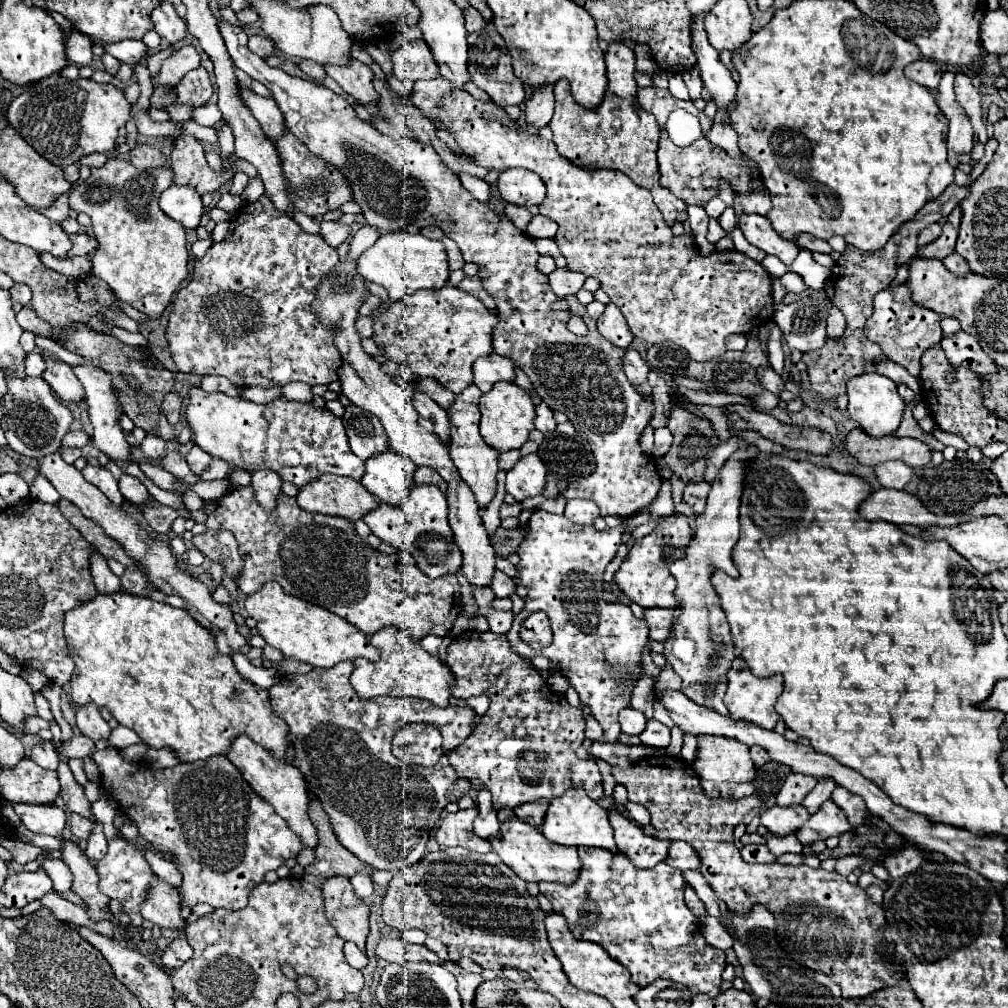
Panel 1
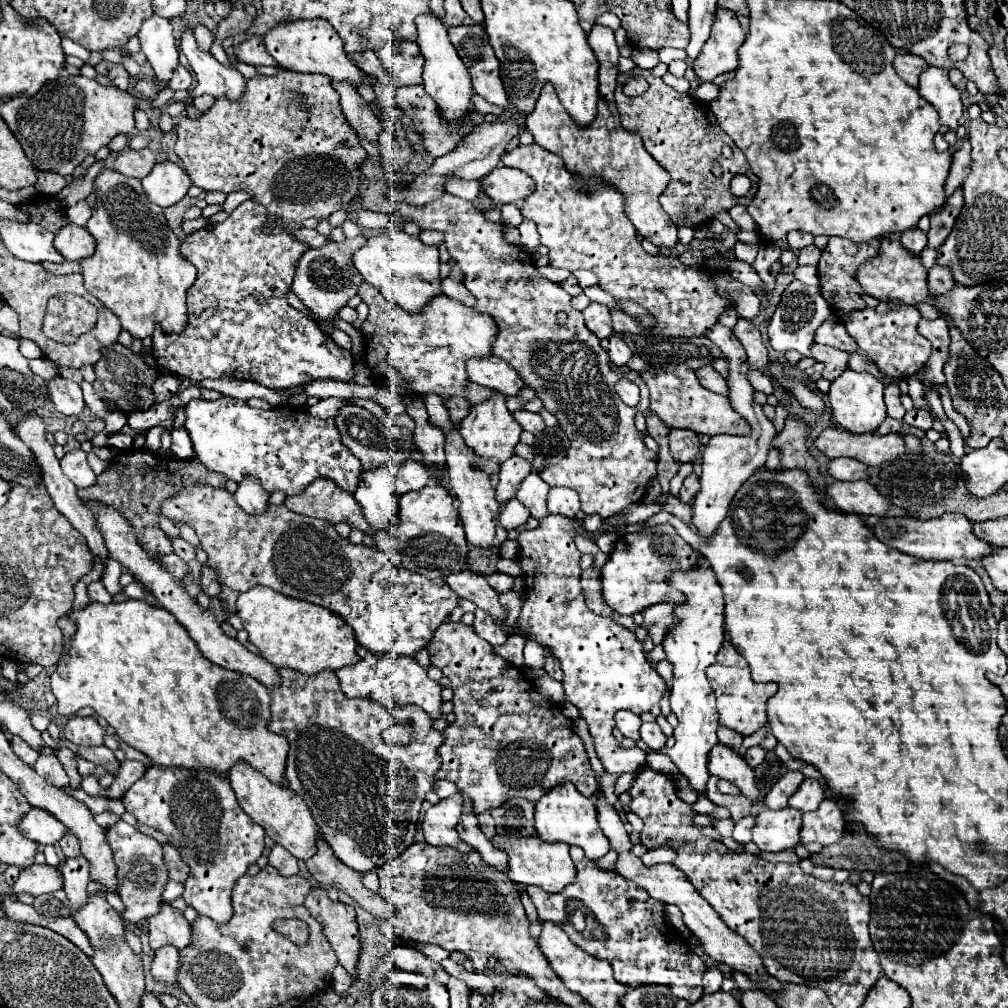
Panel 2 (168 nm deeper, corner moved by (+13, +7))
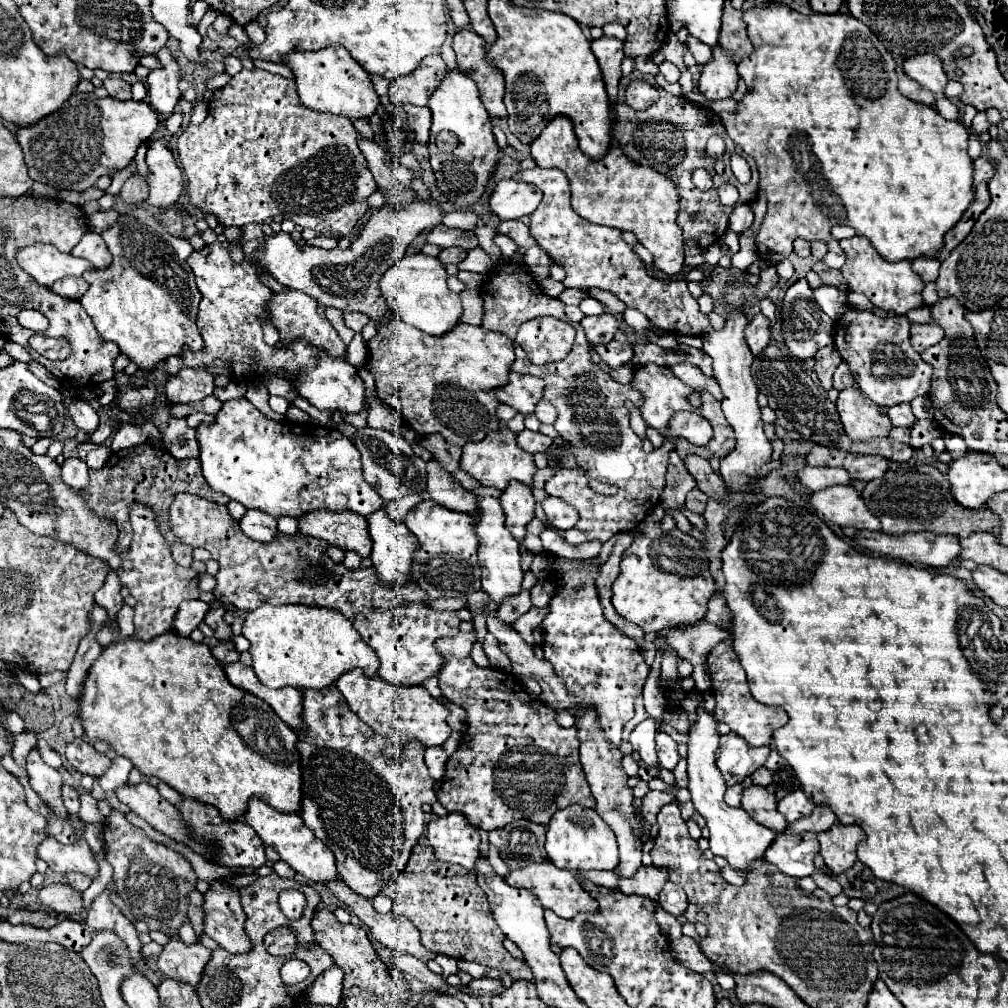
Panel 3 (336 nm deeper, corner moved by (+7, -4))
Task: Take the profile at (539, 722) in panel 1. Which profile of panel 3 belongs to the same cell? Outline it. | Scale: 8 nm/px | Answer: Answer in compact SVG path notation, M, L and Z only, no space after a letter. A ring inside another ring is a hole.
M458 632L456 636L438 640L436 648L442 652L446 660L446 668L438 674L438 684L442 696L458 706L462 706L468 714L468 730L462 734L458 750L448 758L446 772L440 782L438 802L448 812L462 814L474 828L480 830L498 830L514 820L530 820L546 826L556 810L562 810L570 804L582 804L594 808L594 798L590 794L590 786L584 778L584 770L580 766L578 754L578 736L576 728L560 728L556 724L556 710L542 704L538 698L532 698L520 680L512 674L492 668L480 668L472 662L470 650L474 644L474 634Z

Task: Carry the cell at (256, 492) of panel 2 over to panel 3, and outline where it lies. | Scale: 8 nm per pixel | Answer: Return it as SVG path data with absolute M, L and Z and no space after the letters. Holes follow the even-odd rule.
M246 512L244 518L240 520L240 528L242 532L256 540L256 542L270 542L278 536L278 528L276 528L276 520L270 520L270 516L266 516L264 512Z

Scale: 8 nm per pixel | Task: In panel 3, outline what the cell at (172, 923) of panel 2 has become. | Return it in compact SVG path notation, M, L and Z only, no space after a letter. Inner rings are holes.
M172 940L164 946L156 966L164 976L190 984L196 990L202 970L208 964L210 956L212 956L212 952L206 946L202 946L200 942L186 946L180 940Z

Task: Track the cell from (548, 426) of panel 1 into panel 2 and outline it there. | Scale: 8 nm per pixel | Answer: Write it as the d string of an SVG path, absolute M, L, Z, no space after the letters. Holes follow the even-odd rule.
M520 409L520 411L514 413L514 419L522 425L522 429L526 429L526 431L530 431L530 433L538 433L538 431L544 429L544 419L542 419L538 413Z

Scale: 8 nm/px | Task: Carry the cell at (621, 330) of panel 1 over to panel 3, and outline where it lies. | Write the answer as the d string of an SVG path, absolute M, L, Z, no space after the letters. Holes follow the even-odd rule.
M604 312L600 316L584 316L580 322L586 330L586 338L592 344L606 344L614 338L616 330L618 330L618 320L610 314Z

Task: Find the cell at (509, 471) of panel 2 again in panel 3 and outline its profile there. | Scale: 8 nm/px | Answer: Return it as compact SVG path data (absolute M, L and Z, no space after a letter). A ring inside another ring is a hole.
M516 480L508 484L508 488L500 496L500 504L506 516L506 528L510 534L522 542L526 536L526 524L534 518L534 496L532 488L526 484L518 484Z

